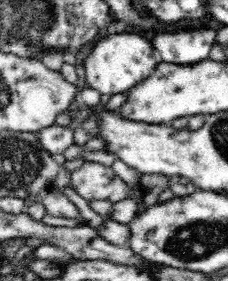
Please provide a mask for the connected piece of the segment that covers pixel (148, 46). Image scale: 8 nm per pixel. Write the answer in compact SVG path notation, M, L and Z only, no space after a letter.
M121 33L108 35L93 48L92 53L84 62L86 67L85 80L102 94L114 95L118 92L126 92L140 82L144 82L160 64L151 40L143 33Z

